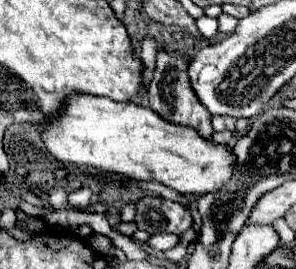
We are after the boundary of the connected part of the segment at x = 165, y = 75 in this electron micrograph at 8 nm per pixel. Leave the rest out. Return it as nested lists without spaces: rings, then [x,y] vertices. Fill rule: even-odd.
[[[158,50],[156,54],[156,68],[154,68],[154,78],[150,82],[150,90],[148,90],[148,102],[150,108],[160,114],[164,120],[168,122],[176,122],[176,124],[184,124],[184,126],[192,126],[196,128],[204,138],[212,136],[212,124],[210,124],[210,112],[202,106],[202,102],[198,102],[198,96],[194,94],[192,86],[190,86],[190,76],[188,76],[188,58],[184,52],[168,52],[168,50]]]

